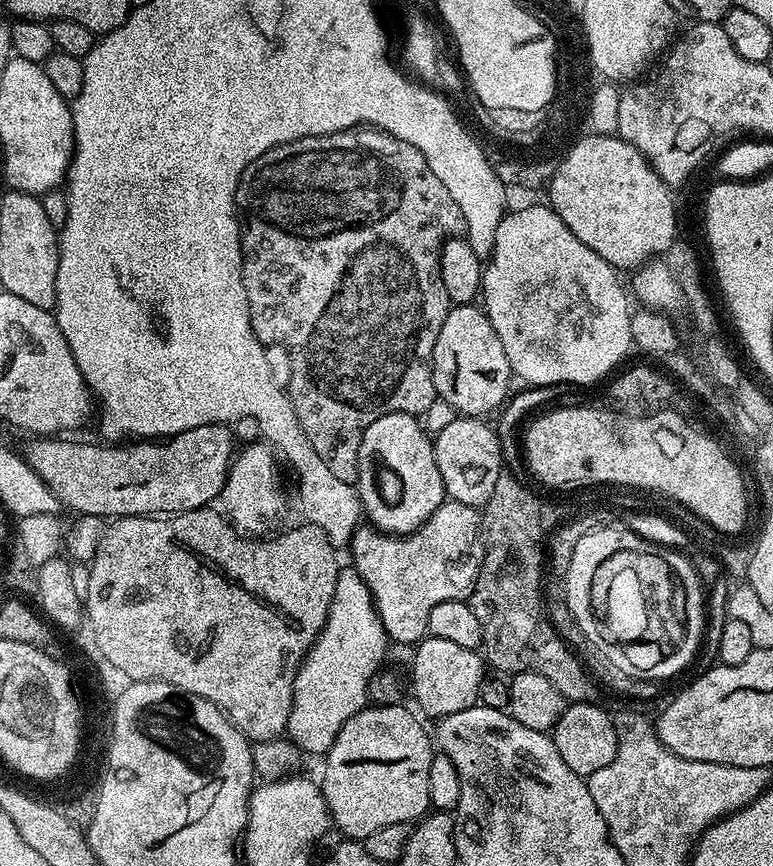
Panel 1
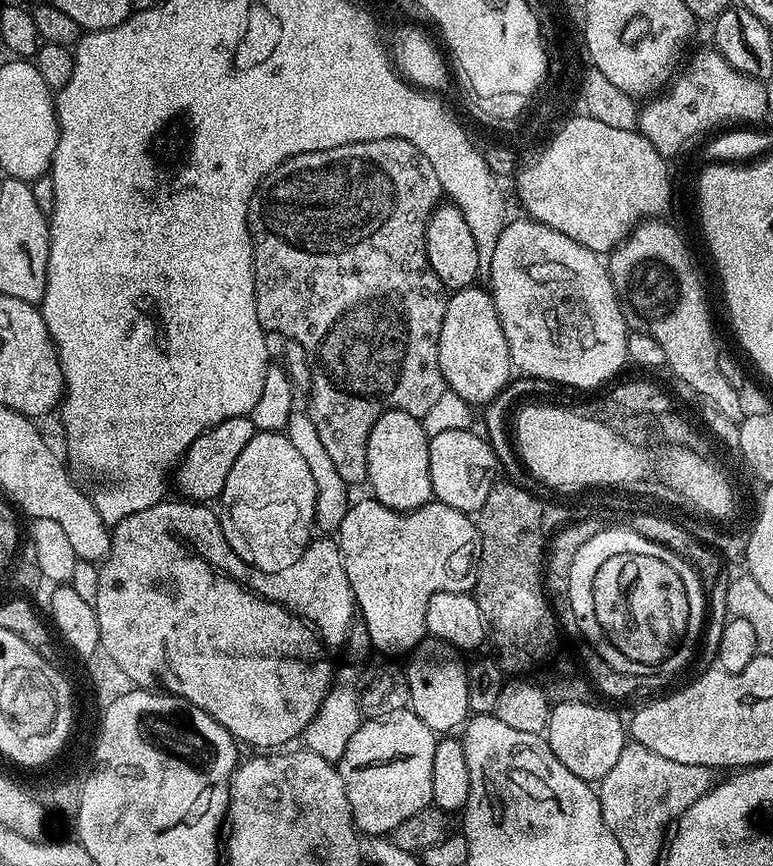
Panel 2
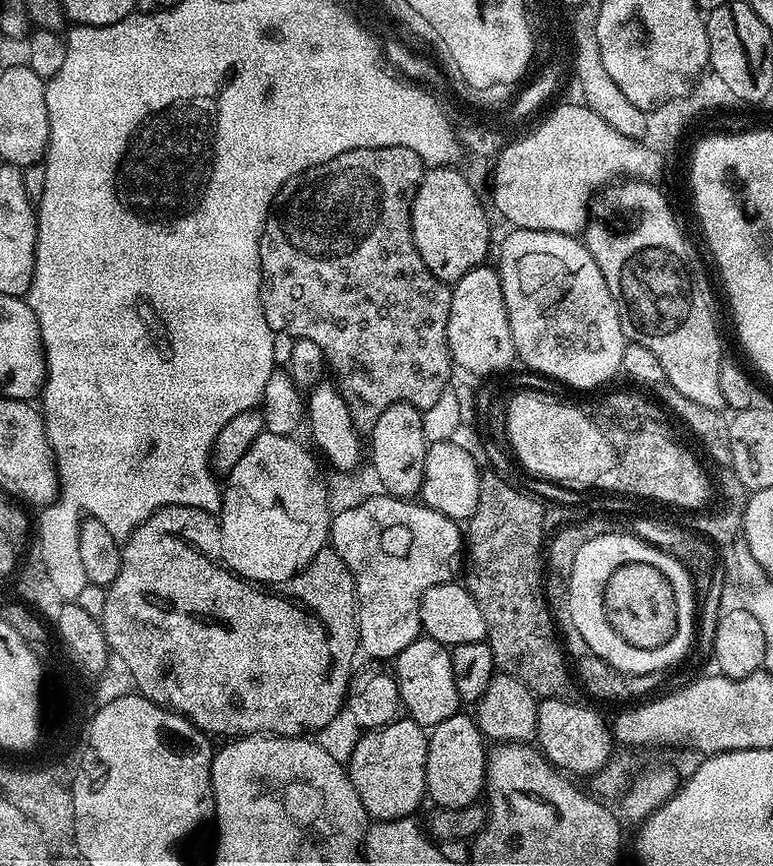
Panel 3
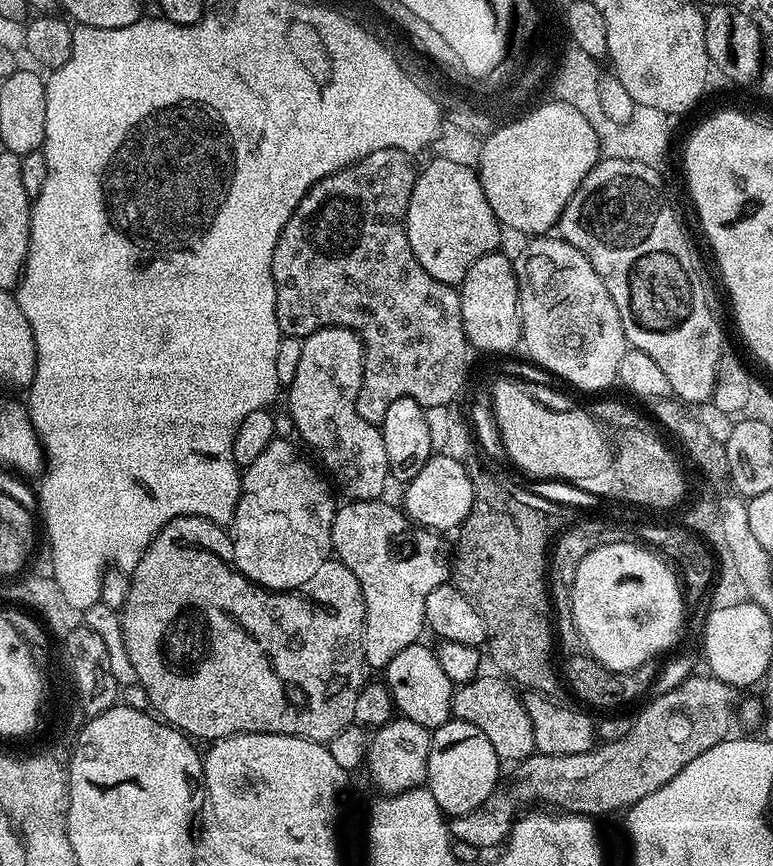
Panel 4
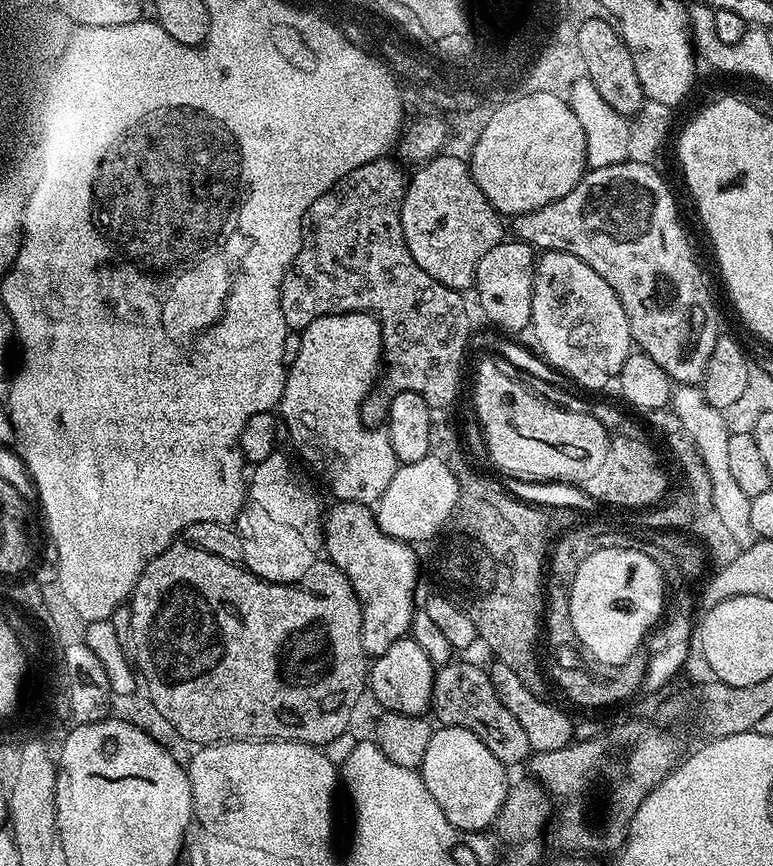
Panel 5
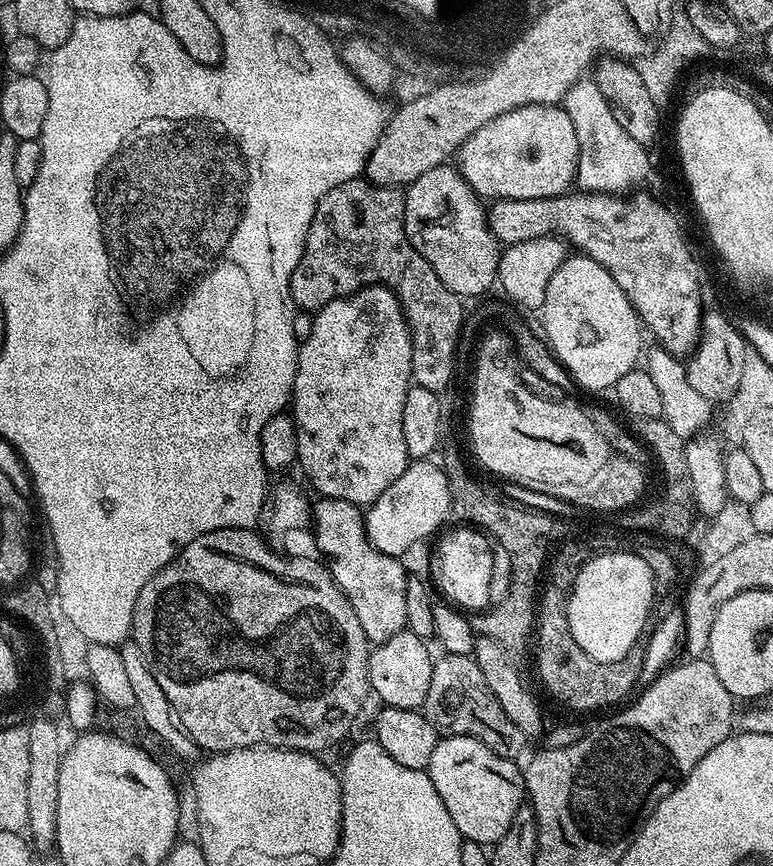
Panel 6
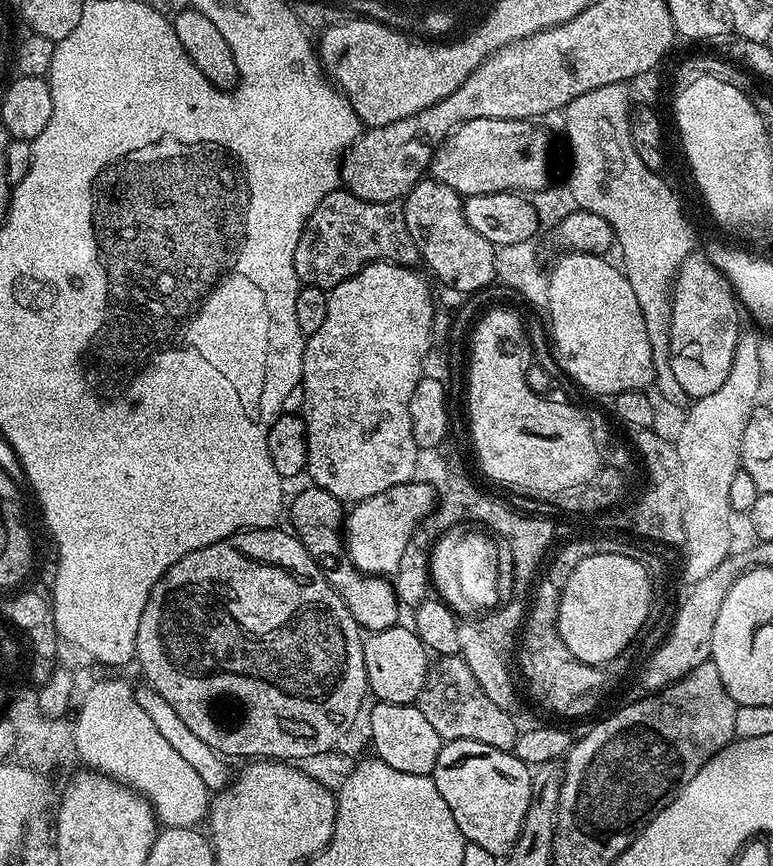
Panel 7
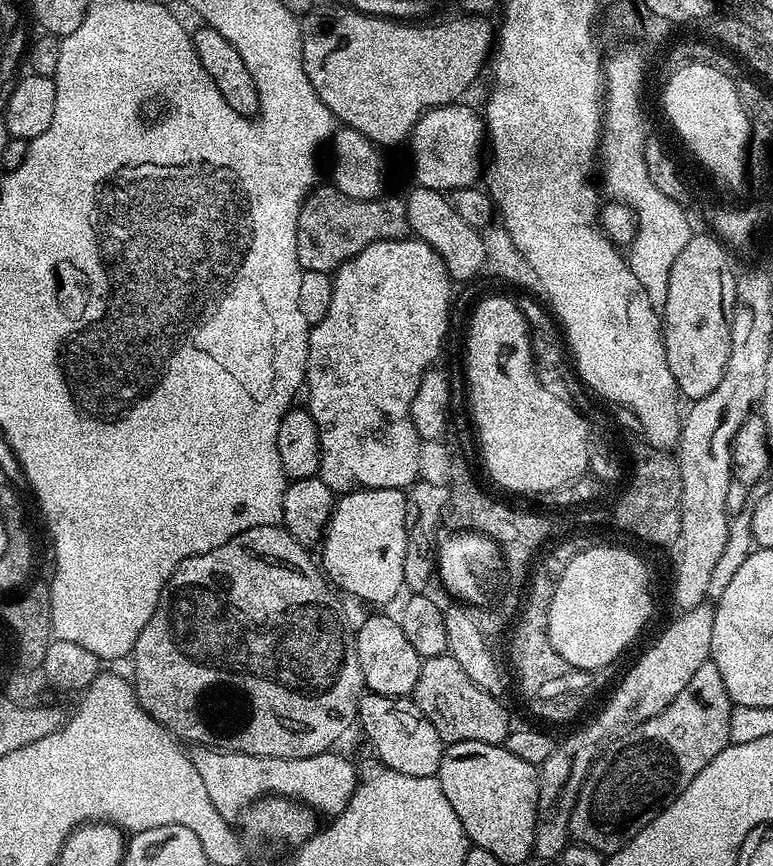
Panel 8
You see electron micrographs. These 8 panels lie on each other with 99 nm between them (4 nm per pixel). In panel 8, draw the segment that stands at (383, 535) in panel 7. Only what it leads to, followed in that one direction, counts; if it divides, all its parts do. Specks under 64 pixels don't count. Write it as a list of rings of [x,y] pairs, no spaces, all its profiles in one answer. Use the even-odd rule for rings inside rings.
[[[361,488],[343,493],[335,501],[318,548],[318,564],[341,593],[349,592],[368,604],[388,604],[395,598],[396,591],[404,588],[407,501],[402,488]]]

